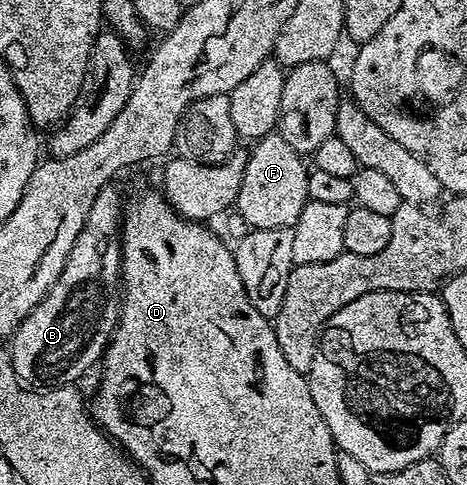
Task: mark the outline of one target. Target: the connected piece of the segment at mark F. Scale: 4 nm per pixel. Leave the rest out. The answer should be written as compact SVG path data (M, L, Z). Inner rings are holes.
M277 133L259 136L254 140L252 147L255 148L246 152L247 164L235 193L234 210L239 210L240 217L252 228L272 228L274 225L279 225L275 223L285 222L286 224L294 220L307 199L308 170L303 169L304 160Z

